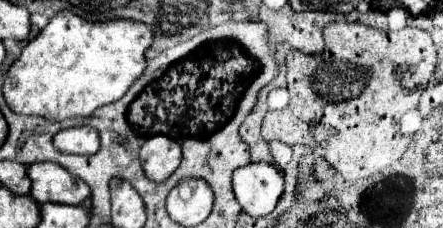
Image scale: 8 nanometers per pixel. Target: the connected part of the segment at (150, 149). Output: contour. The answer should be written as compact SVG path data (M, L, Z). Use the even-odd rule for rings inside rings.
M162 134L152 136L140 150L140 162L150 180L164 182L182 162L182 144Z

